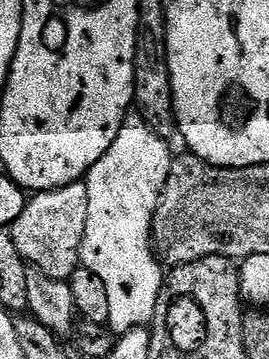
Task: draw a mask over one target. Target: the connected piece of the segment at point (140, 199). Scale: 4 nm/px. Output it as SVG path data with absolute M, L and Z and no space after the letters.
M129 112L118 131L118 139L110 147L110 151L106 151L106 155L102 155L98 163L94 163L90 174L86 235L82 239L80 259L83 268L94 271L94 275L98 275L102 283L106 283L106 295L110 298L110 319L107 327L116 335L134 328L151 326L164 286L166 273L152 247L152 220L172 170L174 153L168 150L168 144L165 138L156 134L142 120L139 113Z

